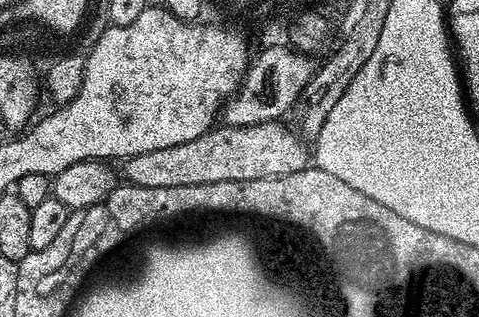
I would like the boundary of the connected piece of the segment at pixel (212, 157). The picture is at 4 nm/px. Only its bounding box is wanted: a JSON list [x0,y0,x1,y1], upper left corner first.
[119,121,310,188]

